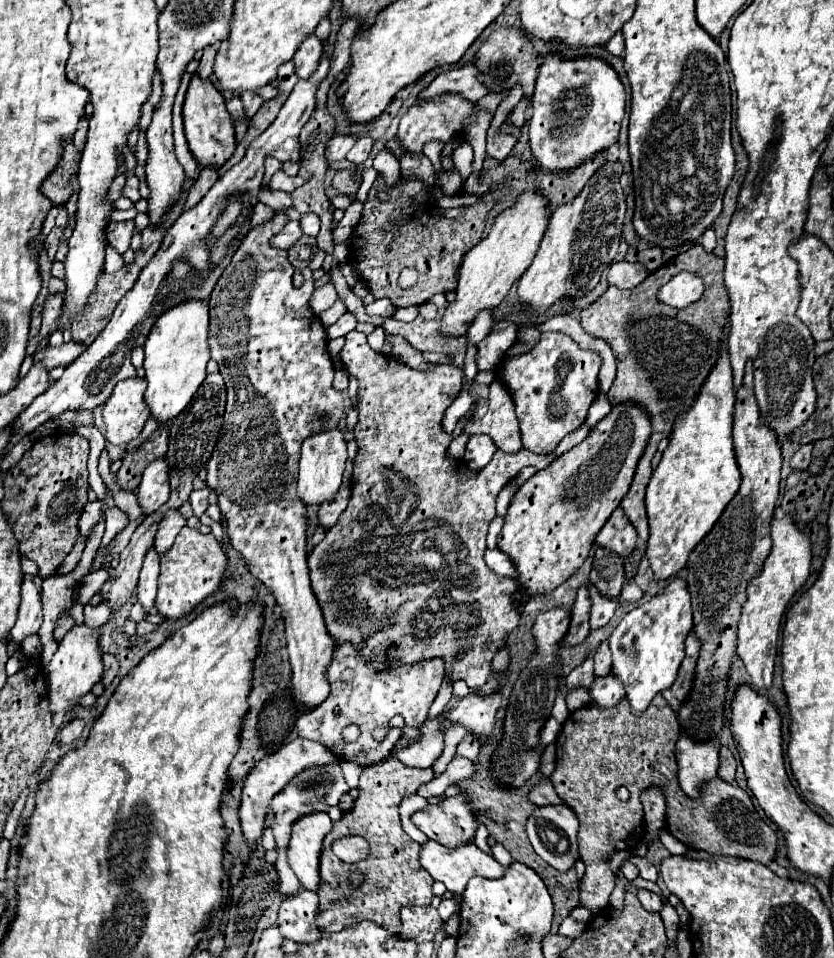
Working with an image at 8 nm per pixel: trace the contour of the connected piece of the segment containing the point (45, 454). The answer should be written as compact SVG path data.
M50 433L46 437L40 437L32 449L24 453L20 463L16 463L4 481L4 499L2 509L16 533L16 539L20 543L20 555L28 557L40 567L42 577L54 575L58 565L64 561L64 557L72 551L76 537L78 537L78 519L88 503L88 453L90 445L88 439L84 439L78 433Z

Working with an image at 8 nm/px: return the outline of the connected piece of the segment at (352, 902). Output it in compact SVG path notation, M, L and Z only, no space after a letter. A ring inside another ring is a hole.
M388 757L382 763L364 767L360 775L360 797L354 803L354 809L344 813L342 821L334 823L334 831L324 841L322 861L320 861L320 873L322 873L322 885L318 891L320 897L320 913L318 913L318 925L324 931L340 931L350 927L356 921L372 921L390 933L398 933L400 929L400 909L406 905L430 905L432 901L432 877L430 873L420 865L418 853L420 845L412 841L400 827L398 817L398 805L400 801L416 793L422 783L428 783L434 779L432 769L416 769L408 767L396 757ZM358 835L364 837L370 843L368 859L358 863L344 863L332 853L334 839ZM360 869L366 873L366 881L360 889L352 889L348 885L348 873Z

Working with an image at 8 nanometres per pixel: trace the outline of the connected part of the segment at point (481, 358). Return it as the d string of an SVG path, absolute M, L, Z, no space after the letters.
M508 325L506 329L500 329L500 331L492 331L478 345L478 353L476 353L478 371L494 369L502 361L504 353L510 349L510 345L514 345L514 325Z

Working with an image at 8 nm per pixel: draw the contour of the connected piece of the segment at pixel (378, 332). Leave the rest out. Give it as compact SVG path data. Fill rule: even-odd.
M377 327L367 336L369 346L376 352L379 352L385 342L385 333L383 328Z

